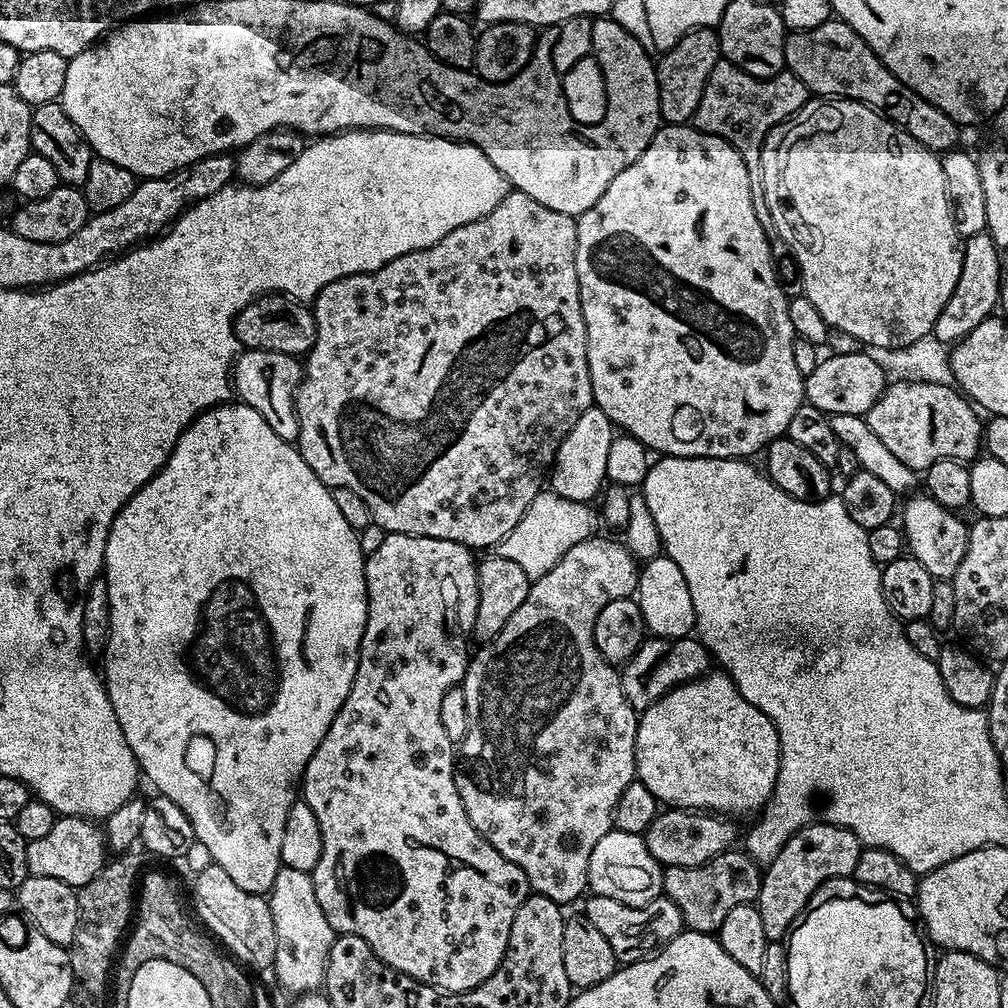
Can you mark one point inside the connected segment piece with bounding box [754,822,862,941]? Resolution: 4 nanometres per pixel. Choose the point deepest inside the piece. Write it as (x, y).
(819, 852)

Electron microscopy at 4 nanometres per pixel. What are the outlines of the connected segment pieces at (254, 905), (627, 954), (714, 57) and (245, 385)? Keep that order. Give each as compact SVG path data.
M217 864L206 866L206 870L195 873L193 880L196 881L192 884L192 900L196 903L195 915L198 920L200 915L199 923L241 965L249 969L271 969L276 962L276 935L271 903L261 893L242 890L242 886L237 886L230 874L226 874L226 870Z
M663 894L646 902L646 906L630 906L626 902L618 902L618 898L594 895L589 895L583 904L583 916L594 922L595 928L606 937L606 942L610 942L610 950L614 950L621 965L633 964L656 955L675 936L685 931L682 910L678 910L678 906L674 906L674 902L670 902Z
M696 28L687 32L680 41L669 47L656 64L656 81L660 95L660 119L664 124L688 124L702 102L702 90L706 90L706 78L722 57L720 38L716 28Z
M249 348L237 355L232 369L231 379L234 381L234 392L243 403L248 404L278 434L278 438L289 442L299 441L300 423L296 413L296 392L300 389L302 364L290 354L278 354L274 350L254 350Z

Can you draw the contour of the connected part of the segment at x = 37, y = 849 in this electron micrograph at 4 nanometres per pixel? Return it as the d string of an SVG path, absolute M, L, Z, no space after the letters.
M60 816L44 837L28 841L26 846L26 866L31 875L58 878L58 882L66 882L77 890L106 867L109 856L103 827L84 816Z

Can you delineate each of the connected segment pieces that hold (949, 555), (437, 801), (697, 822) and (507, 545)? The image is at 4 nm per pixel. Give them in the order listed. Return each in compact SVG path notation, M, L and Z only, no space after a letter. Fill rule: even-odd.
M912 494L905 500L908 501L902 504L902 531L907 551L915 560L922 562L922 566L926 566L933 580L951 580L958 566L962 566L962 558L966 554L969 525L963 524L953 509L942 506L933 496Z
M397 532L387 533L382 546L378 546L378 550L367 553L364 562L364 577L366 578L366 590L368 591L368 617L366 618L366 626L364 627L362 642L360 643L358 670L354 674L354 682L350 686L350 694L346 694L346 702L342 702L342 706L338 710L338 714L334 718L330 730L326 730L326 738L322 738L318 750L314 750L314 754L304 771L302 781L302 799L310 806L310 810L314 810L314 818L318 818L318 826L322 830L322 858L318 858L318 866L314 866L314 870L310 875L314 882L314 898L318 898L318 906L322 906L322 914L326 914L326 922L330 922L330 926L338 934L362 938L370 946L370 950L374 950L374 954L378 954L378 958L382 962L386 962L386 966L390 966L396 972L406 974L418 982L429 984L432 988L439 988L442 992L469 992L482 982L486 982L486 978L490 978L490 974L494 974L494 970L498 970L498 966L506 954L506 946L510 938L510 926L514 926L514 914L518 914L518 906L522 906L522 902L530 895L528 879L524 871L518 866L514 866L514 862L502 858L502 854L498 854L498 850L494 850L494 846L490 846L490 842L486 842L486 838L482 838L480 831L470 822L470 818L462 806L462 798L458 794L458 786L456 785L454 745L450 738L446 738L446 730L442 727L442 698L446 694L446 690L457 687L463 681L470 659L468 636L471 637L473 635L472 623L476 621L476 611L478 610L478 578L476 577L478 560L477 557L474 558L472 556L475 556L473 549L467 548L465 544L450 542L442 538L426 538L425 536L411 536L410 534L398 534Z
M665 807L657 811L654 822L642 833L646 842L646 850L654 854L654 858L664 868L670 866L702 866L702 862L710 862L710 858L718 858L718 854L729 851L732 844L737 843L738 832L731 824L731 819L720 814L709 814L699 810Z
M541 490L534 498L534 502L530 502L530 506L526 506L526 514L522 514L522 519L518 521L518 526L514 526L514 530L510 530L510 534L506 534L506 538L502 538L502 542L496 545L494 549L495 555L502 558L510 558L510 562L522 566L522 570L526 570L528 579L531 581L542 578L542 574L554 570L554 566L558 566L558 562L562 562L564 555L572 547L578 546L578 542L593 539L592 507L591 503L574 502L573 500L562 498L557 492Z

